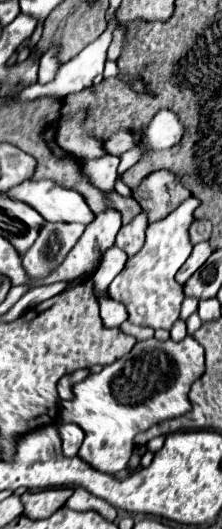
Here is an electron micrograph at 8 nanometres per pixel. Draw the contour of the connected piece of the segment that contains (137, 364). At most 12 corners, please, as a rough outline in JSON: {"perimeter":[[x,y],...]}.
{"perimeter":[[146,339],[72,385],[62,421],[108,475],[192,409],[204,347]]}

